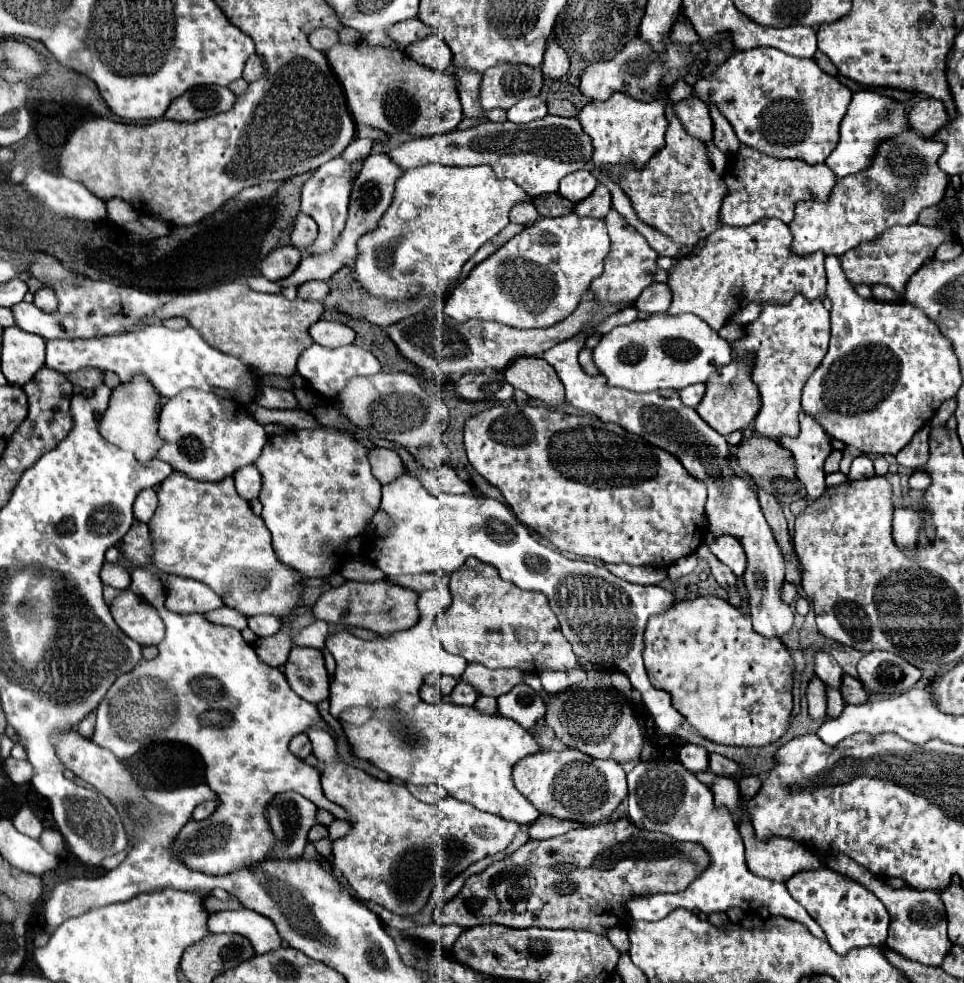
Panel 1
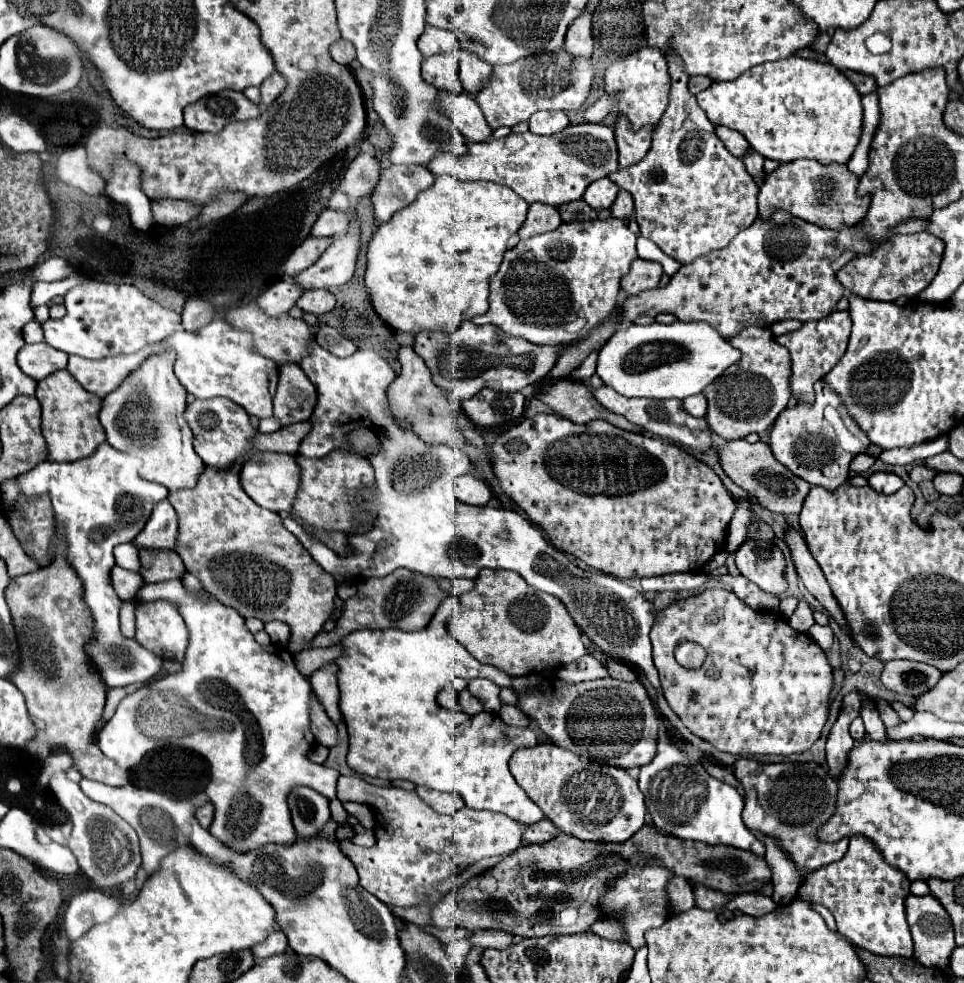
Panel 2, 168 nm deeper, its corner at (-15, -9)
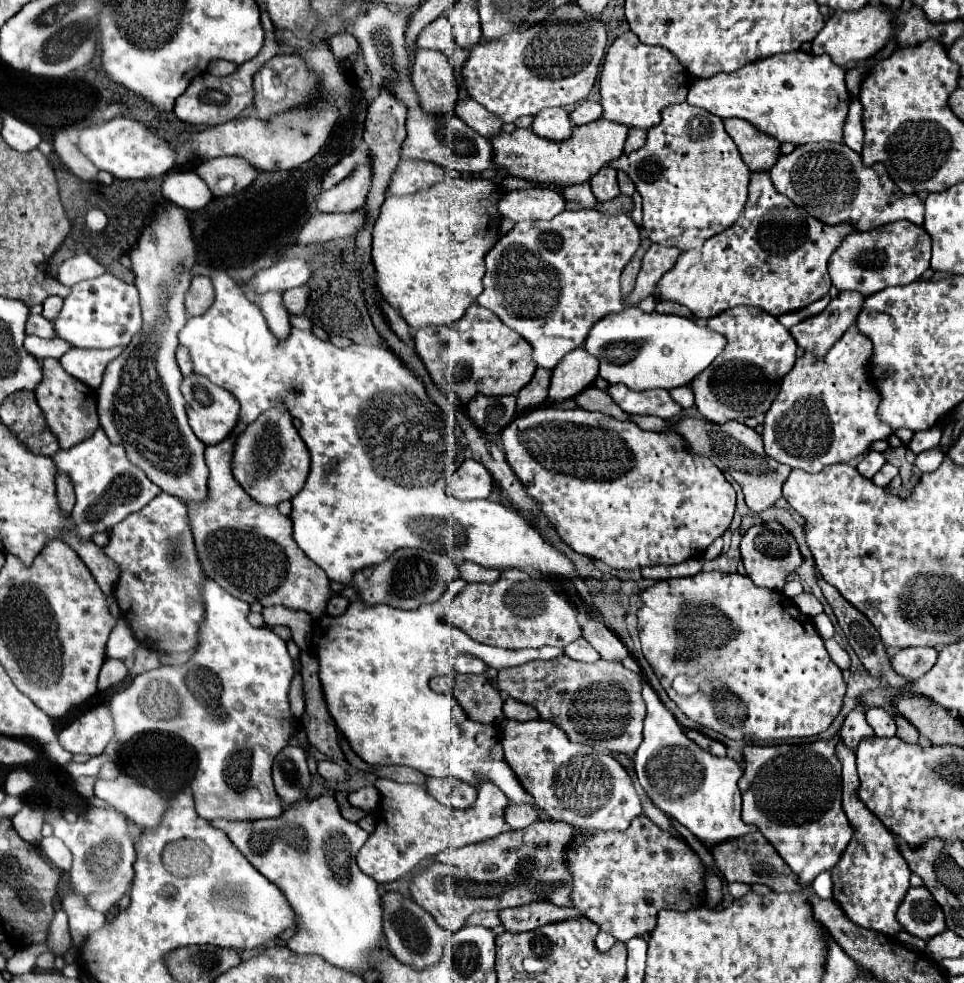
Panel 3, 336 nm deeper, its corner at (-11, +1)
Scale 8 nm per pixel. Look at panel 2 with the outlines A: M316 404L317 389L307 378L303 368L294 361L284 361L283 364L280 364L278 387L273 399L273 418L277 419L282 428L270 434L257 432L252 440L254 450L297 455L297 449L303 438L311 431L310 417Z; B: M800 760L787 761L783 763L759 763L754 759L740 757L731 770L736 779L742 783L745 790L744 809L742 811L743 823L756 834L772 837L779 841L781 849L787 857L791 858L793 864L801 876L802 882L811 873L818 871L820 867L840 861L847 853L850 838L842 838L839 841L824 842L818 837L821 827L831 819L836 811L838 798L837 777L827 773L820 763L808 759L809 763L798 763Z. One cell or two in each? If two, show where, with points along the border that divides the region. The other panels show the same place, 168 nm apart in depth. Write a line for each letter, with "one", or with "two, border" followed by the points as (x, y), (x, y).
A: two, border (309, 420), (300, 420), (282, 427)
B: one

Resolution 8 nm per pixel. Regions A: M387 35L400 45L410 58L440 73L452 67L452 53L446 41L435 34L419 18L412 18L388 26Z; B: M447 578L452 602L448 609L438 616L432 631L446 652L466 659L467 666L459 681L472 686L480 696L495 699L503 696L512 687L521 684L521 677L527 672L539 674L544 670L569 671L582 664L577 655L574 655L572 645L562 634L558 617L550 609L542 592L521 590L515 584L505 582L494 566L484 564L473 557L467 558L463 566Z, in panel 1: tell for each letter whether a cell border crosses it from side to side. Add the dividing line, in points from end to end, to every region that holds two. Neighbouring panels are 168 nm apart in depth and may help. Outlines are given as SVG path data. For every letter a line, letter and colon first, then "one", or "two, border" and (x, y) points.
A: two, border (431, 33), (410, 43), (403, 49)
B: two, border (467, 663), (478, 661), (491, 668), (516, 667), (524, 673)

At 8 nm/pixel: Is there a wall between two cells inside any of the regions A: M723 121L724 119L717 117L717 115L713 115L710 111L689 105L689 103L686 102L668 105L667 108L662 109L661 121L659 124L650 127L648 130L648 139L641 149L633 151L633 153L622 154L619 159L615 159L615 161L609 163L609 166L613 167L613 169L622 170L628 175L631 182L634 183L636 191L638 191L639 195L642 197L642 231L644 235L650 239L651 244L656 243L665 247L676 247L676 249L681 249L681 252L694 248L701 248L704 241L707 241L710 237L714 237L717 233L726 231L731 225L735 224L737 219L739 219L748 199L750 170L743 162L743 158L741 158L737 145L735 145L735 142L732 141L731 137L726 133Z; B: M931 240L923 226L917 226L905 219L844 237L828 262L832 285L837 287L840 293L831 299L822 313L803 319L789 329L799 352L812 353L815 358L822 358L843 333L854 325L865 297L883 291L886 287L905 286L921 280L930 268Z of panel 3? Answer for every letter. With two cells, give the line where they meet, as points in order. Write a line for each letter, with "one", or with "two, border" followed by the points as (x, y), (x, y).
A: one
B: two, border (840, 292), (843, 290), (855, 290), (864, 297)

